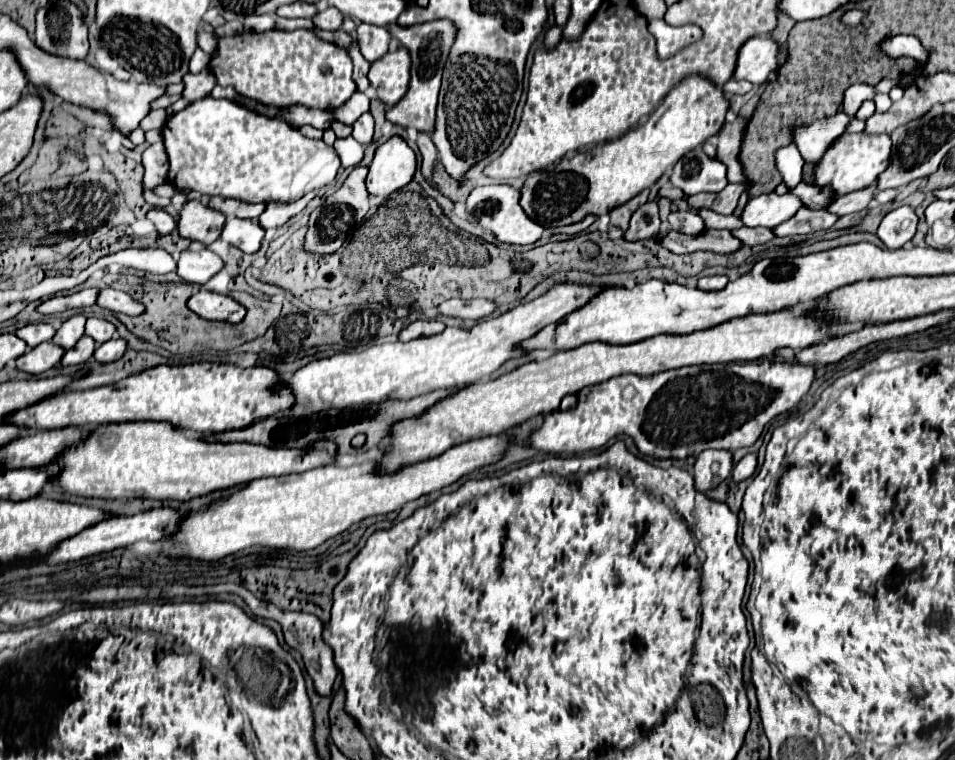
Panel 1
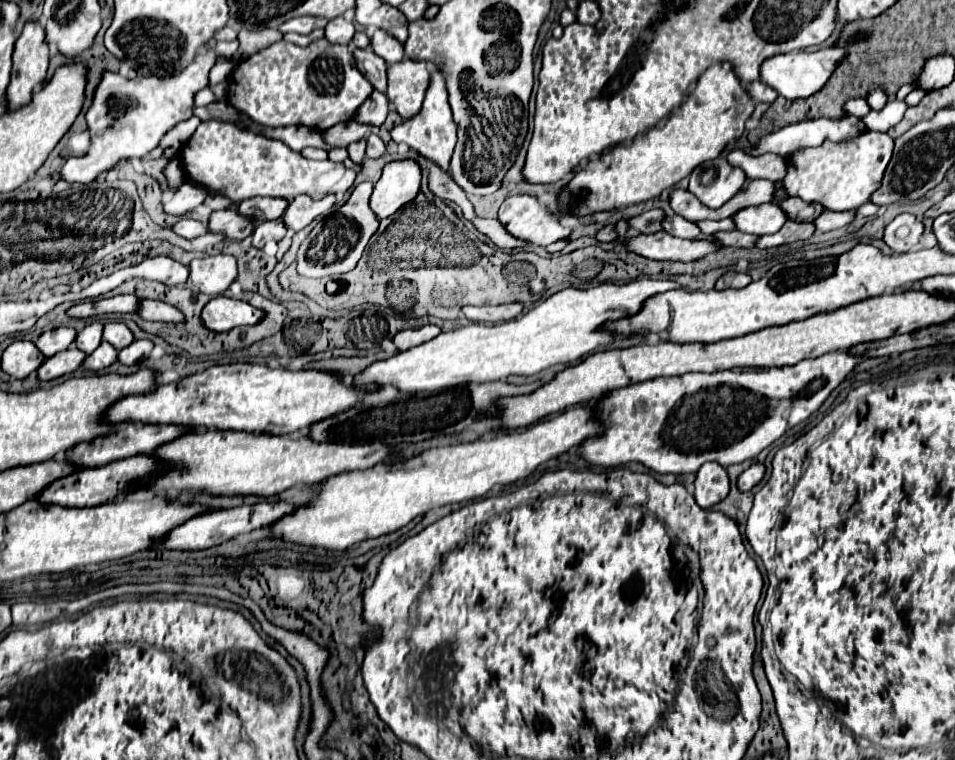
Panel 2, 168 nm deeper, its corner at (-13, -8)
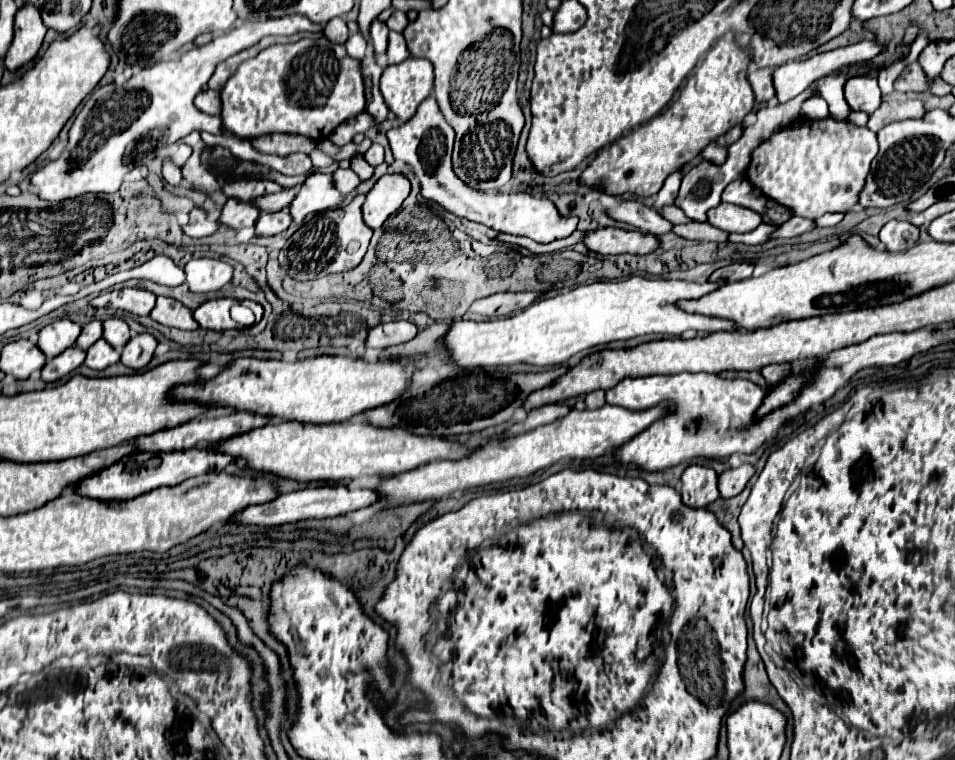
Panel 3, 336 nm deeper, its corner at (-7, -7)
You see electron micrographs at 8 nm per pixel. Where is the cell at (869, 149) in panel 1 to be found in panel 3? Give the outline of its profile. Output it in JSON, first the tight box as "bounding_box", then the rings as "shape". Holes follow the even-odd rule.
{"bounding_box":[746,117,876,221],"shape":[[[832,117],[818,121],[800,119],[772,133],[768,141],[752,151],[746,179],[766,197],[790,209],[792,215],[814,221],[824,213],[846,213],[858,203],[858,193],[876,155],[876,133],[866,127]]]}

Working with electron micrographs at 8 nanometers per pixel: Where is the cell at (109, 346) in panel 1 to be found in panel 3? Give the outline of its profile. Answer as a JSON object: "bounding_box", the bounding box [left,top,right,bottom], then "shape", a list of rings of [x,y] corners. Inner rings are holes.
{"bounding_box":[120,333,158,369],"shape":[[[140,333],[126,343],[120,361],[132,369],[144,369],[152,361],[156,345],[158,341],[152,333]]]}

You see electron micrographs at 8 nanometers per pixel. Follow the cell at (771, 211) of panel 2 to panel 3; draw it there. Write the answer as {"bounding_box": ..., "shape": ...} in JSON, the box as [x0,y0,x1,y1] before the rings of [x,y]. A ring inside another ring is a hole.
{"bounding_box":[708,203,762,233],"shape":[[[720,203],[716,209],[708,211],[708,223],[726,233],[746,233],[756,229],[762,223],[762,219],[752,209]]]}

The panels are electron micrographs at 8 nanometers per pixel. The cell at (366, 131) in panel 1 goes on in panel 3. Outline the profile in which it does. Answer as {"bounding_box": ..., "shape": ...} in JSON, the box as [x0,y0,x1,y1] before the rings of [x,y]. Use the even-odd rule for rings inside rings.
{"bounding_box":[364,143,384,167],"shape":[[[374,143],[374,145],[368,149],[368,153],[364,155],[364,159],[366,159],[372,167],[378,167],[378,165],[384,161],[384,149],[382,149],[382,145]]]}

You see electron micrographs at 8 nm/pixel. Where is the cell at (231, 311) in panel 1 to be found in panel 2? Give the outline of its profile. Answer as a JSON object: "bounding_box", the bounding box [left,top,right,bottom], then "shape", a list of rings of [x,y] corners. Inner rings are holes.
{"bounding_box":[202,296,264,332],"shape":[[[226,296],[212,298],[202,310],[202,322],[214,332],[228,332],[236,326],[258,324],[264,312],[242,300],[232,300]]]}

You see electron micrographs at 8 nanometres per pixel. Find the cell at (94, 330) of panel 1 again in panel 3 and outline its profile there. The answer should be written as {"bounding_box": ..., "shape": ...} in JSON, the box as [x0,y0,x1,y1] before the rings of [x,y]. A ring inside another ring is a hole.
{"bounding_box":[104,317,130,351],"shape":[[[112,317],[112,319],[106,319],[104,321],[104,339],[118,351],[124,349],[124,345],[128,343],[130,339],[130,327],[126,325],[124,319],[118,319],[118,317]]]}

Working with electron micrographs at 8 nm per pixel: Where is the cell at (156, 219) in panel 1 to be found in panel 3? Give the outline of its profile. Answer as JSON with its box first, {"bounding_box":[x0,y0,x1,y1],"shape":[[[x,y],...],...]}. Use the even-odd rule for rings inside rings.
{"bounding_box":[182,207,220,237],"shape":[[[194,207],[190,211],[190,221],[182,227],[182,231],[186,235],[190,235],[190,237],[206,237],[206,235],[216,233],[218,227],[220,227],[220,223],[218,221],[210,221],[204,209]]]}

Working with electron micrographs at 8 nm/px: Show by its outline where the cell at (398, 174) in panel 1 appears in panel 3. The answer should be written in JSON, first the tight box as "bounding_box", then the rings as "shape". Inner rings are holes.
{"bounding_box":[362,175,410,229],"shape":[[[404,175],[380,177],[378,183],[366,195],[366,201],[362,205],[364,223],[368,223],[370,229],[382,227],[384,221],[400,209],[402,201],[408,195],[410,195],[410,181]]]}

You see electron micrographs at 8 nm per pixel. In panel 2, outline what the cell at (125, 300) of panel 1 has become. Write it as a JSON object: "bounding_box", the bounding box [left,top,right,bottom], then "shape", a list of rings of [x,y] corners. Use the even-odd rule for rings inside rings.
{"bounding_box":[136,300,182,322],"shape":[[[144,300],[136,312],[142,320],[162,320],[162,322],[182,322],[182,312],[160,300]]]}

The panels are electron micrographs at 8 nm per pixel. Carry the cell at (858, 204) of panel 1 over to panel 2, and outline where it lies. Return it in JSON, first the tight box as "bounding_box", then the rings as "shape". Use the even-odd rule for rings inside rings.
{"bounding_box":[814,210,856,232],"shape":[[[826,210],[814,220],[814,224],[816,224],[818,232],[828,232],[828,230],[848,226],[850,222],[854,222],[854,218],[856,218],[856,210],[846,210],[846,212],[830,212],[830,210]]]}

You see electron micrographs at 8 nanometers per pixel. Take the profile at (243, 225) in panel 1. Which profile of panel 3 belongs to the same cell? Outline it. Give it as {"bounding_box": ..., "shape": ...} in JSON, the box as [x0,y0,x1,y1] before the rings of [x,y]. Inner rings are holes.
{"bounding_box":[256,209,292,235],"shape":[[[288,209],[276,211],[276,213],[260,213],[258,221],[256,221],[256,235],[278,235],[282,231],[286,231],[292,223],[292,217],[288,213]]]}

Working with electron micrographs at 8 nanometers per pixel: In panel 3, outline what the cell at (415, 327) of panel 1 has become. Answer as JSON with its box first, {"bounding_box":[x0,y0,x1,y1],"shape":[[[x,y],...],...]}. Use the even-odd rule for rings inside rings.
{"bounding_box":[366,321,418,349],"shape":[[[392,321],[392,323],[378,323],[376,327],[368,329],[366,347],[370,349],[384,349],[398,343],[410,341],[418,333],[416,325],[410,321]]]}

